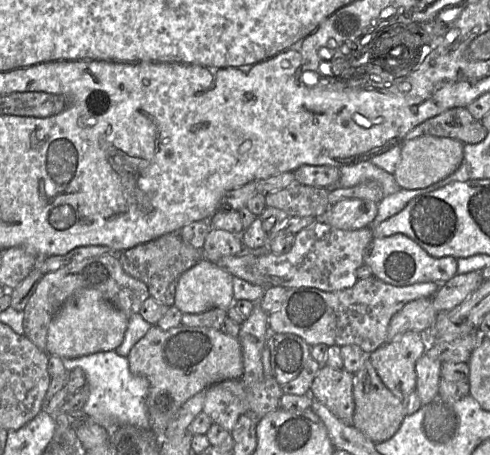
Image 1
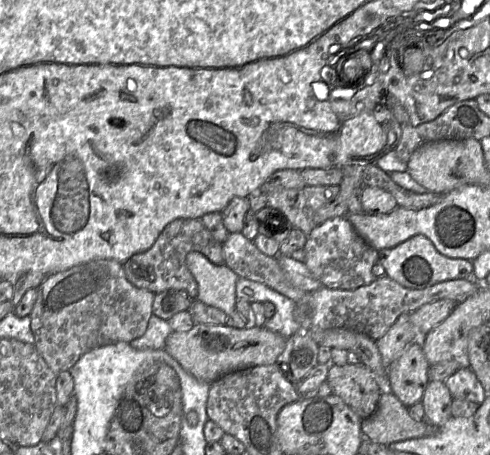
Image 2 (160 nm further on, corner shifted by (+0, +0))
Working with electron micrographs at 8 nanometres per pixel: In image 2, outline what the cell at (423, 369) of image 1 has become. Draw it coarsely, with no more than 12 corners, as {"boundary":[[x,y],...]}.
{"boundary":[[430,380],[421,399],[434,426],[452,417],[453,397],[445,382]]}

